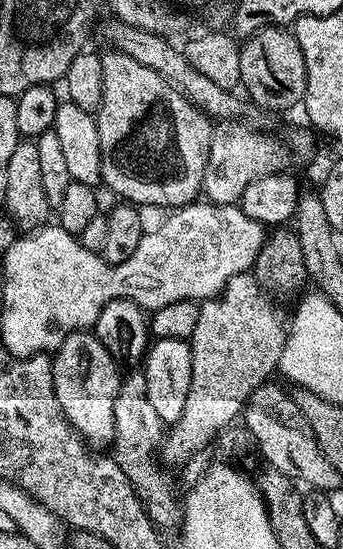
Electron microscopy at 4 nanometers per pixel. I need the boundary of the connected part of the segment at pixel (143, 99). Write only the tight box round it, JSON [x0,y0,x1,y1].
[96,51,171,151]

